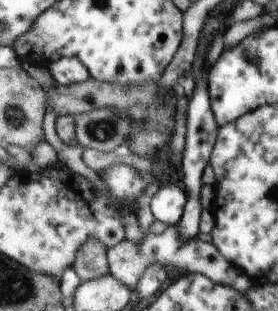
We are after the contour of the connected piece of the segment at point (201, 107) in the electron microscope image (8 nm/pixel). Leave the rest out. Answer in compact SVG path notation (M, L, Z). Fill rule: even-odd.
M200 81L195 84L193 96L187 110L187 133L185 137L185 149L181 158L181 172L183 174L183 184L188 194L188 203L180 222L180 234L185 241L197 239L201 232L201 212L203 205L201 204L201 188L203 188L203 170L210 164L210 158L218 137L220 126L216 121L212 104L210 101L210 92L208 91L207 81Z

